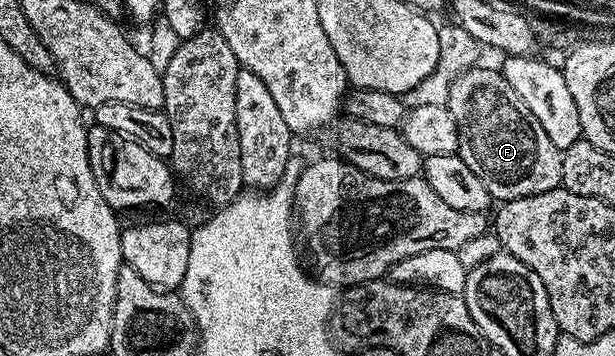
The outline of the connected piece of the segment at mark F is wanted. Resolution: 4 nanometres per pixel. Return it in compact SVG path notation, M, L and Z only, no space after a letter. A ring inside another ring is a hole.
M478 65L473 70L463 70L450 89L448 106L454 120L458 122L457 154L462 156L468 169L472 169L472 173L484 181L491 200L505 201L539 195L561 184L562 152L556 149L556 145L552 145L548 133L540 129L540 121L532 118L529 111L514 98L510 87L497 70L489 71L484 65Z

